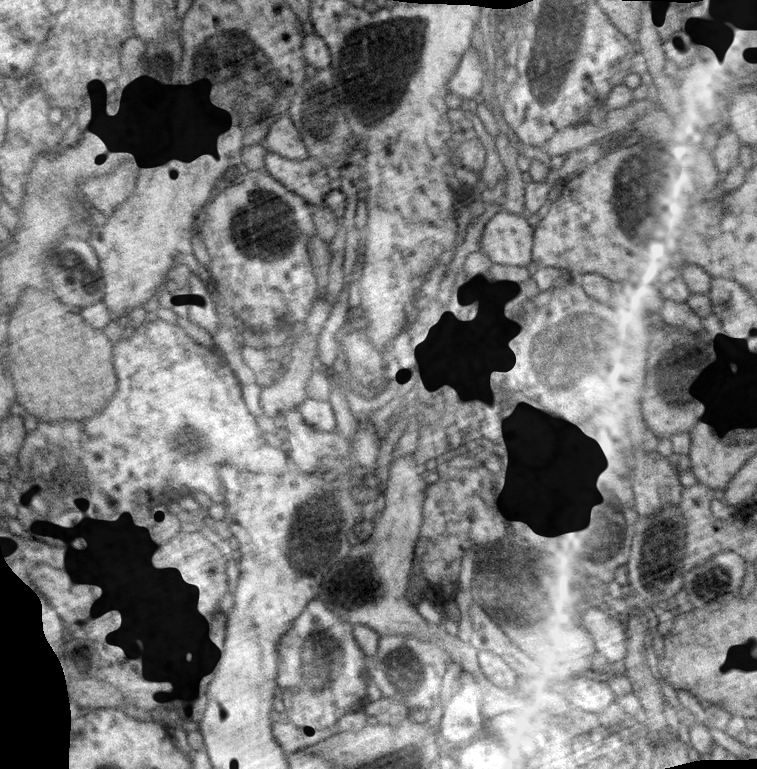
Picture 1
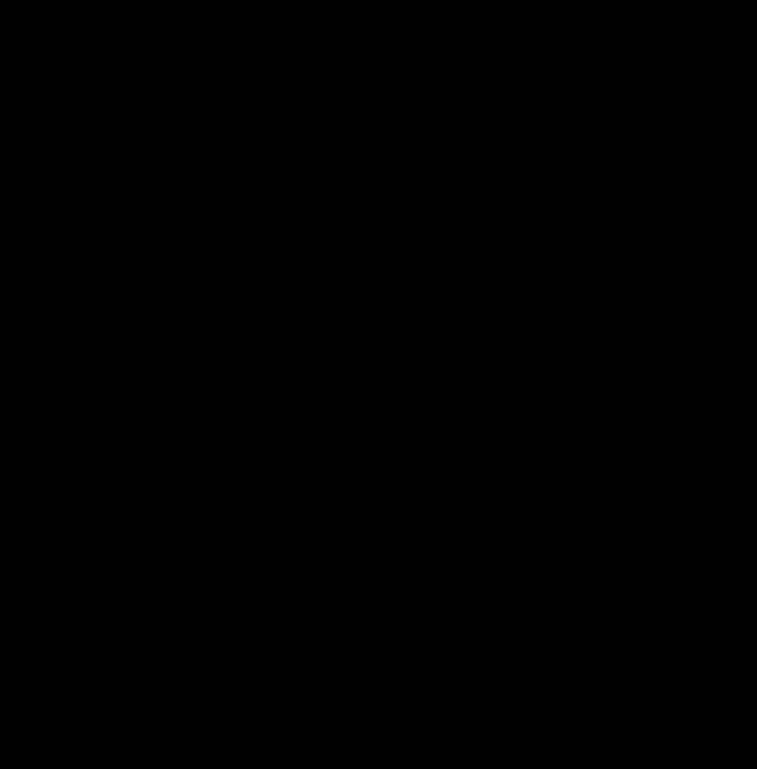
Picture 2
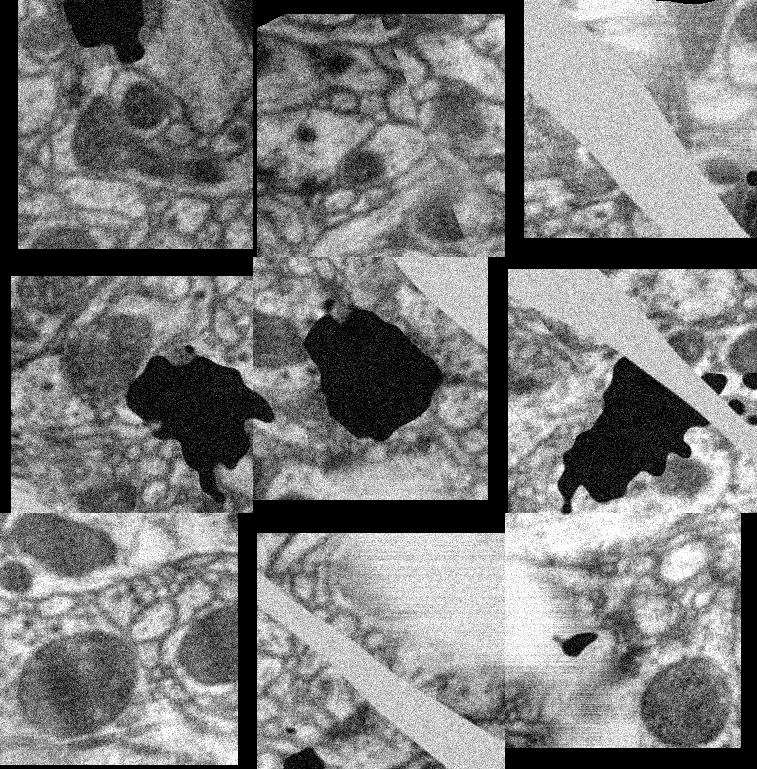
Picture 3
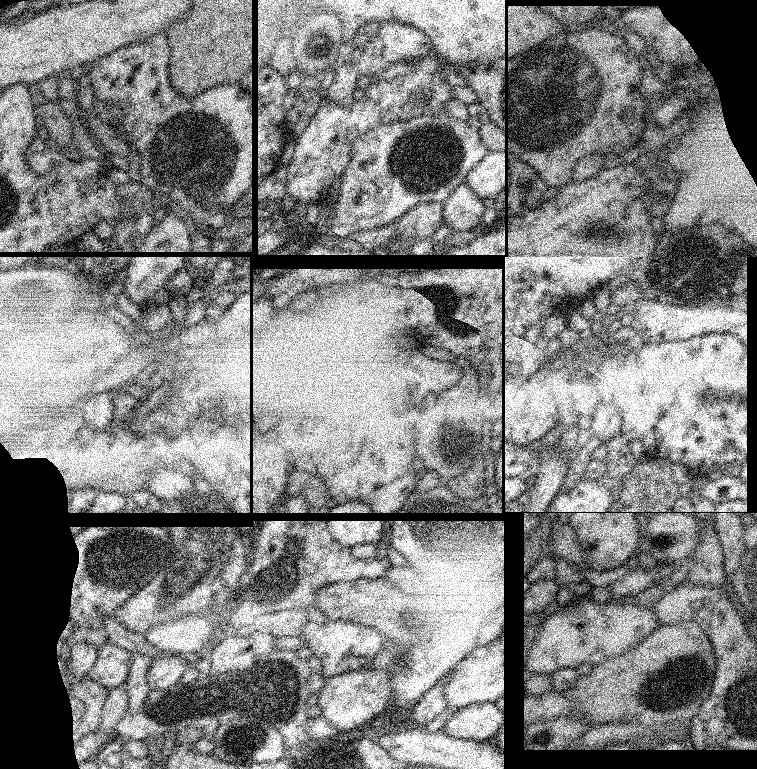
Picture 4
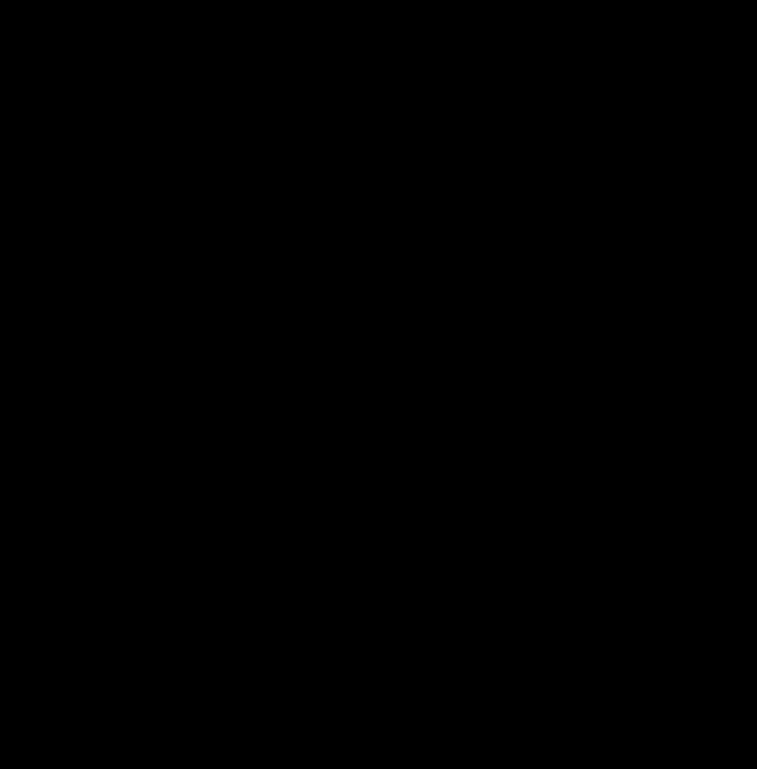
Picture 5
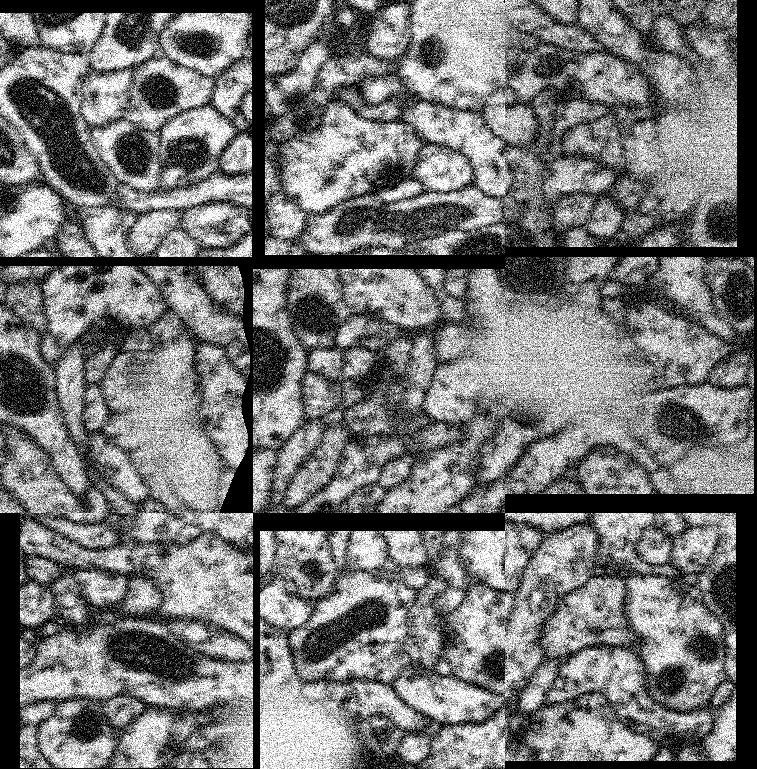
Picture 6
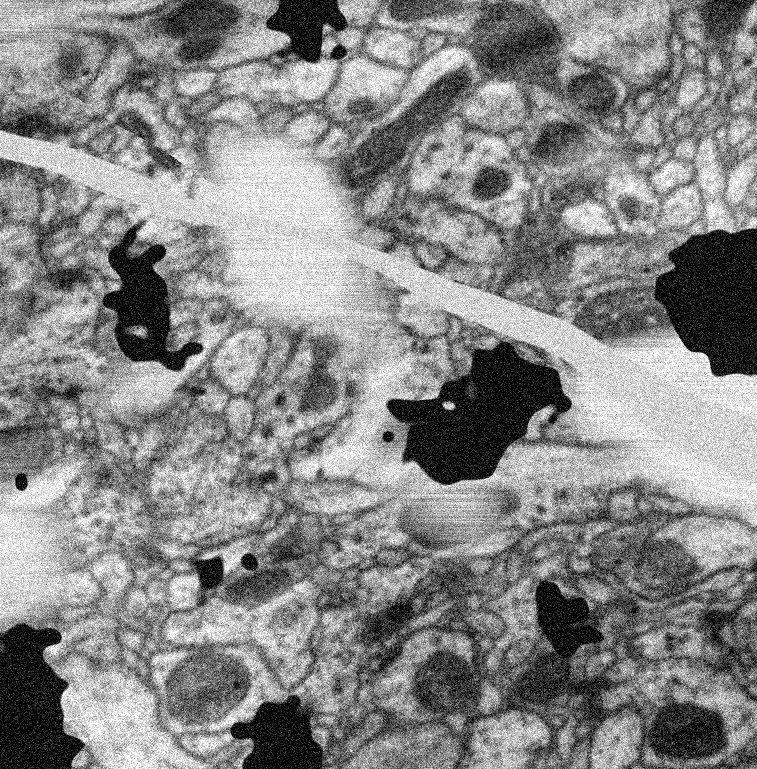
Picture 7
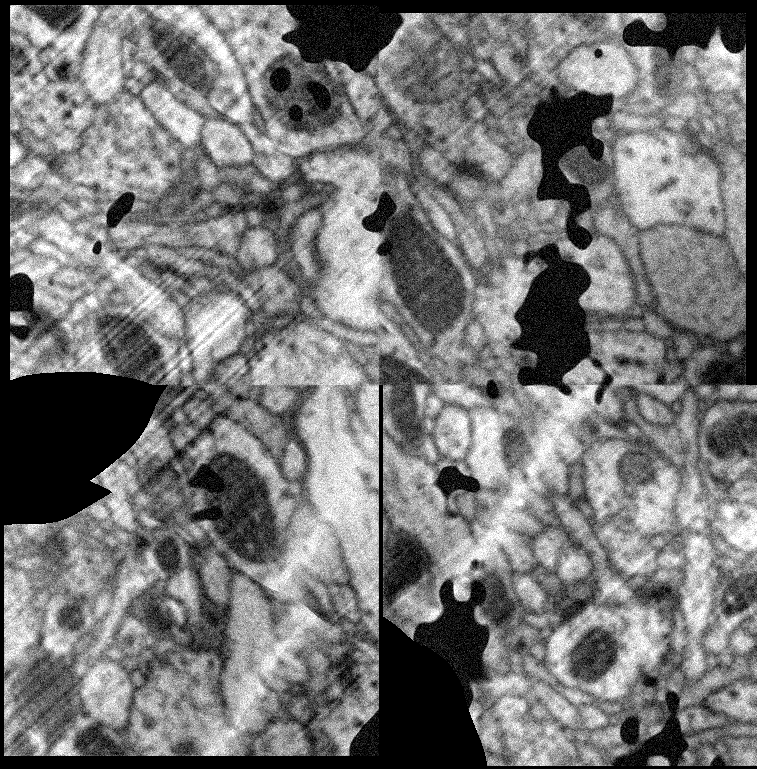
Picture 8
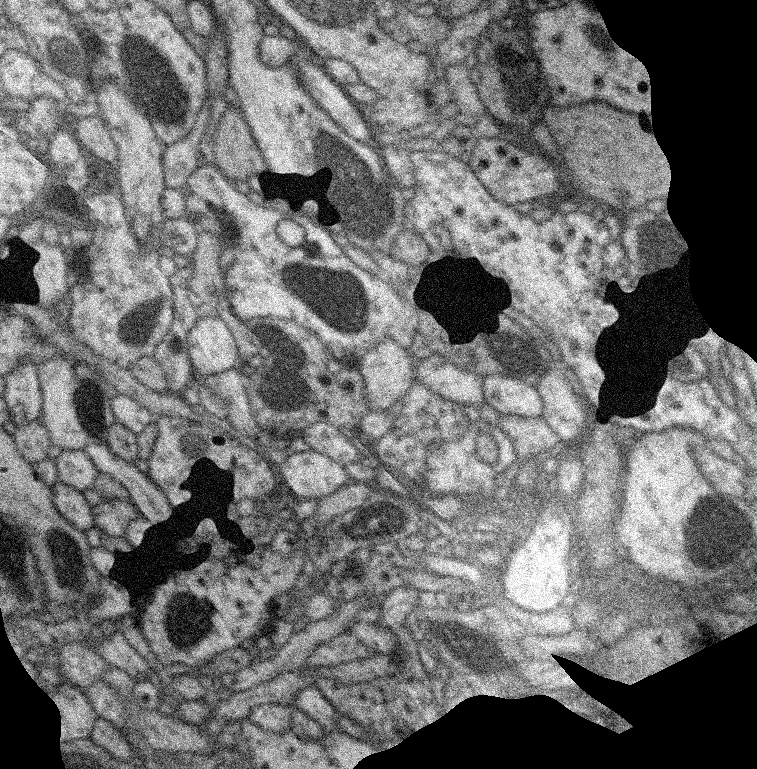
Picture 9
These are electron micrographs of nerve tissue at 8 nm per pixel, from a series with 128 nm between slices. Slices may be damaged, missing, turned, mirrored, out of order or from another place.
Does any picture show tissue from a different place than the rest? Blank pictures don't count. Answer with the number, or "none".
6

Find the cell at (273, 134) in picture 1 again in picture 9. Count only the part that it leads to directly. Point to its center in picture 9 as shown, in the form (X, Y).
(507, 393)

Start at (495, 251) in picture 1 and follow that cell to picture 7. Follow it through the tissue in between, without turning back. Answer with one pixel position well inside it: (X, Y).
(240, 359)

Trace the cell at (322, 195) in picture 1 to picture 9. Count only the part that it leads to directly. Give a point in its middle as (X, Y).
(463, 386)

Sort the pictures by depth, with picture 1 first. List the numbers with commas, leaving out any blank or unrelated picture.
1, 3, 4, 7, 8, 9

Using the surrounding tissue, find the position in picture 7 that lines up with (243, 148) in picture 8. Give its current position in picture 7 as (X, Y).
(192, 601)

